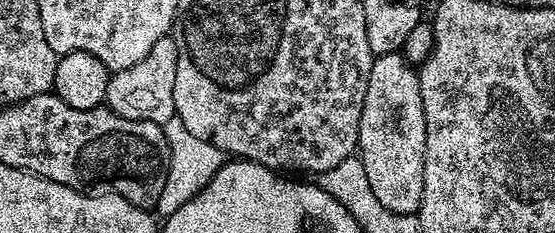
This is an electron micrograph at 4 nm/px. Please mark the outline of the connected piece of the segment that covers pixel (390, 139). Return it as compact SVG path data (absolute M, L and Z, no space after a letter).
M399 52L375 56L369 70L369 86L365 90L363 106L359 109L359 146L357 155L365 166L366 177L373 193L382 205L399 215L416 215L420 208L425 186L425 110L421 102L421 86L418 71L406 55Z

